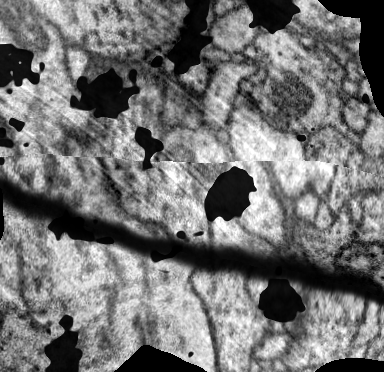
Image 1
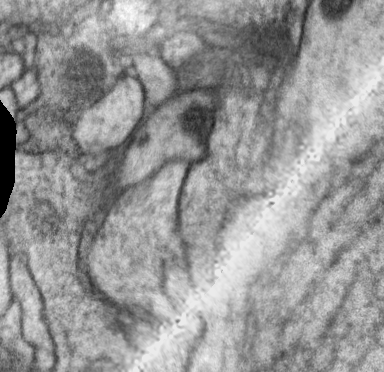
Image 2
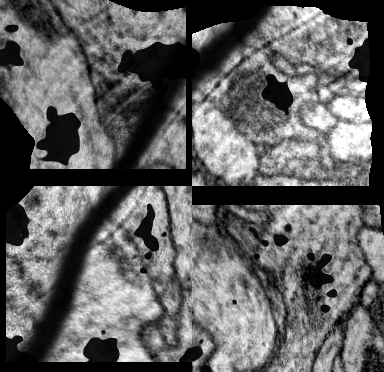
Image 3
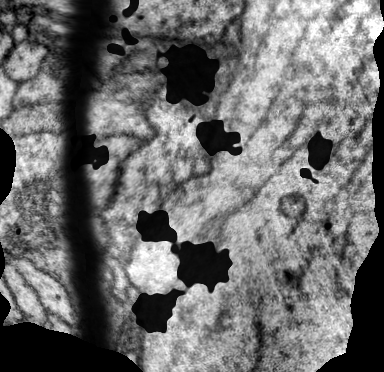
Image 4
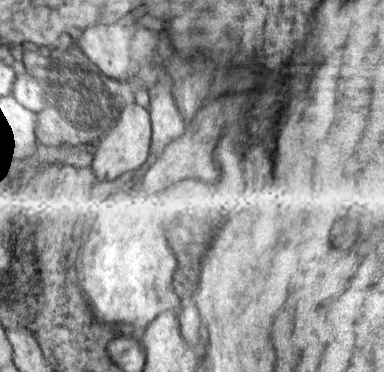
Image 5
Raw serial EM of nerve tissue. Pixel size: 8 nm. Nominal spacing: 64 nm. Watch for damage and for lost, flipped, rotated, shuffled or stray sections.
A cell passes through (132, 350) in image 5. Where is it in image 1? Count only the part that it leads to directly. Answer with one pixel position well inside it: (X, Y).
(274, 346)

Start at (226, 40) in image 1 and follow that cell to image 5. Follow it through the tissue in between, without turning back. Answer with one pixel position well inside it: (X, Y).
(111, 50)

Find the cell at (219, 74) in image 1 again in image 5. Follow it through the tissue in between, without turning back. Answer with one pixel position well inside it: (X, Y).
(166, 126)

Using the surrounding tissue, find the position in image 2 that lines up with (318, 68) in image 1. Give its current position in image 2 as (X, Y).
(61, 43)

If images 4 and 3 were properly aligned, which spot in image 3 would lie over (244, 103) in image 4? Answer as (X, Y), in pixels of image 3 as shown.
(89, 164)

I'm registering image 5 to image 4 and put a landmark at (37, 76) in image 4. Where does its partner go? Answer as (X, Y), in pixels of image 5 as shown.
(47, 107)

